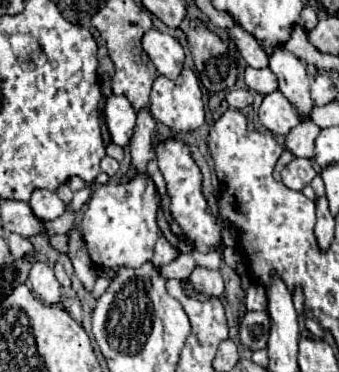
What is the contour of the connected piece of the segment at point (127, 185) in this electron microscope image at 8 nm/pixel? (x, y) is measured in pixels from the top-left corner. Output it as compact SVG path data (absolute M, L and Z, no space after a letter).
M134 174L128 182L108 182L98 186L90 196L82 222L80 232L86 240L88 254L94 264L118 270L120 266L138 268L144 262L152 260L154 244L158 238L158 196L156 186L148 174Z

